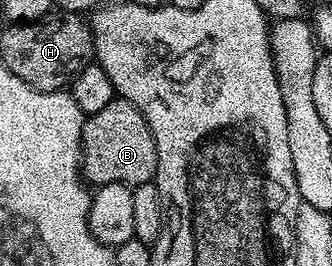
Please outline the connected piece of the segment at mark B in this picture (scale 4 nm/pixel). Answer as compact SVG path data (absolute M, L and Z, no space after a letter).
M116 96L115 100L109 103L109 107L90 114L84 120L81 147L81 173L92 186L121 183L134 187L155 179L157 147L149 131L149 123L145 115L141 115L137 107L133 107L133 103L121 96Z

